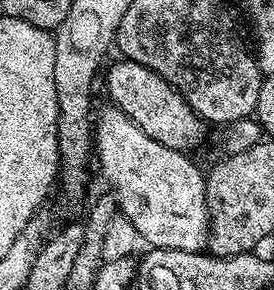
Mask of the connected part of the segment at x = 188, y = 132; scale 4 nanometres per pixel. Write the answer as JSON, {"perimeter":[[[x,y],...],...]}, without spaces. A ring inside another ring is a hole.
{"perimeter":[[[122,57],[119,60],[119,63],[111,62],[104,71],[109,102],[136,121],[136,125],[140,125],[140,129],[144,129],[152,141],[160,141],[160,145],[168,149],[191,152],[191,148],[198,146],[206,137],[206,120],[191,110],[182,94],[171,83],[164,81],[164,77],[131,59]]]}

